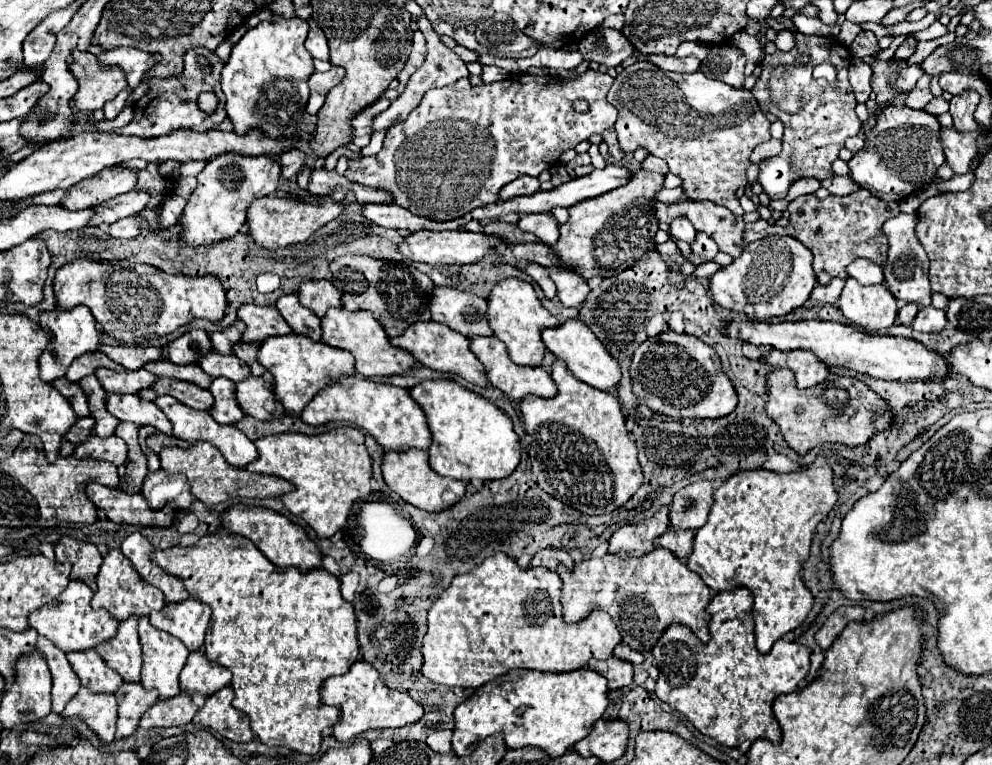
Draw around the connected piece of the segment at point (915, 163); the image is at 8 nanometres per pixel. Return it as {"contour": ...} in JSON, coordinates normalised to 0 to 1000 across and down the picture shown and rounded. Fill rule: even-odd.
{"contour":[[[896,137],[886,142],[882,166],[872,179],[872,192],[860,203],[856,216],[856,231],[876,247],[890,263],[908,263],[939,239],[945,221],[953,213],[953,203],[947,187],[947,158],[945,153],[916,142],[912,137]]]}

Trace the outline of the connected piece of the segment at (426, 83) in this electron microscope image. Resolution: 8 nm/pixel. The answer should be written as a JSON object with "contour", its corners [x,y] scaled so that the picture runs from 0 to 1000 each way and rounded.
{"contour":[[[416,22],[416,27],[422,30],[422,41],[424,41],[424,43],[428,46],[428,51],[430,51],[430,75],[428,75],[428,82],[414,98],[414,103],[412,103],[412,108],[410,108],[410,116],[406,119],[404,129],[400,129],[390,145],[386,145],[382,153],[378,153],[378,171],[380,171],[380,169],[390,169],[390,166],[394,166],[394,163],[406,158],[406,156],[424,135],[426,124],[428,124],[432,116],[449,114],[449,111],[459,108],[461,103],[473,98],[471,85],[463,77],[463,72],[461,72],[459,67],[455,67],[453,61],[449,61],[449,59],[445,56],[445,48],[436,41],[434,27],[432,27],[430,22]]]}

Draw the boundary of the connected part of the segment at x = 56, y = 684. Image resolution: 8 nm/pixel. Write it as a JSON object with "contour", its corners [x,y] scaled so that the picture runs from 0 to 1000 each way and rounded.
{"contour":[[[39,833],[37,851],[41,851],[41,856],[45,859],[45,864],[51,875],[51,882],[53,882],[53,903],[51,903],[53,929],[61,932],[66,927],[66,922],[70,919],[70,914],[74,914],[74,908],[78,908],[82,893],[78,893],[78,882],[70,872],[66,854],[61,848],[57,848],[49,835]]]}

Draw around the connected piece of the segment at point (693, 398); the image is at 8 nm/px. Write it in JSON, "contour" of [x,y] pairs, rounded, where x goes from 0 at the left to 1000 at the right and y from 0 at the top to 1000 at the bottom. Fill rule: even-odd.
{"contour":[[[672,433],[646,448],[636,472],[638,514],[654,535],[678,548],[723,548],[743,532],[743,514],[729,488],[725,464],[703,441]]]}

